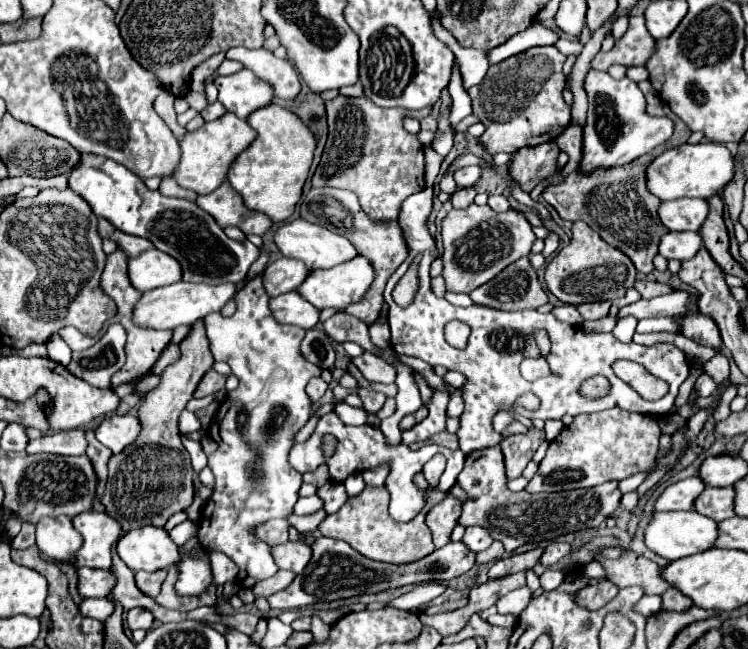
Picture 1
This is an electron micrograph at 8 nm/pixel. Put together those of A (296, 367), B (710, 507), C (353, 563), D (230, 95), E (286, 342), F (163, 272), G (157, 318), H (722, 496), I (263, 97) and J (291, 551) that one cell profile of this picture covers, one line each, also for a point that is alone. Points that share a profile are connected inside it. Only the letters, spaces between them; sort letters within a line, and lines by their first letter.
A E
B H
C
D I
F
G
J

